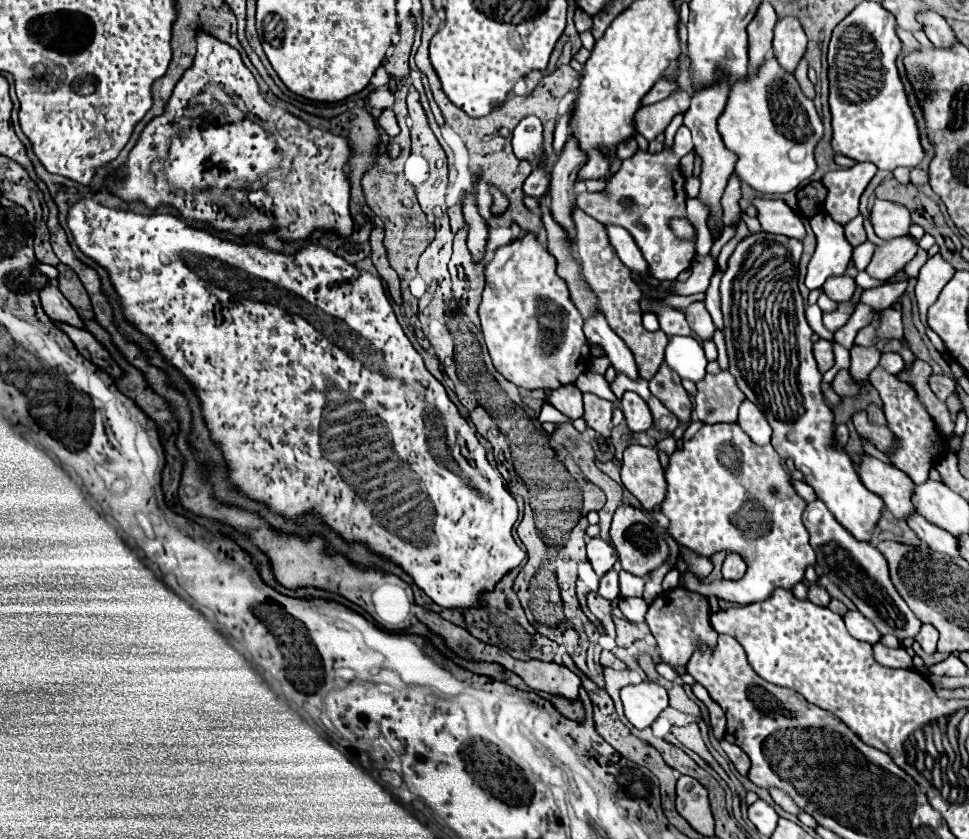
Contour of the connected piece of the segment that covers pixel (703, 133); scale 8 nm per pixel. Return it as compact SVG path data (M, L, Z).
M718 84L718 88L700 88L694 96L692 96L692 106L690 110L684 114L684 126L692 132L692 140L694 140L694 150L696 154L700 156L702 160L702 168L700 168L700 182L702 182L702 188L700 188L700 200L710 206L710 218L714 218L716 222L722 224L722 206L720 206L720 198L722 198L722 192L730 180L730 176L734 174L734 160L738 160L734 156L734 152L730 152L718 130L716 130L716 122L718 122L718 116L724 112L724 106L726 106L726 100L728 100L728 90L730 86L728 84Z

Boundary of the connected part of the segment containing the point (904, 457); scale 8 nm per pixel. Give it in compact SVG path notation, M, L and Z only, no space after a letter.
M876 366L870 372L870 384L880 392L888 428L898 442L892 452L886 452L890 464L902 470L904 474L908 474L914 480L914 484L926 482L930 468L938 464L938 460L942 460L946 454L946 442L944 442L944 436L938 432L934 418L928 414L926 406L918 400L910 384L898 380L894 374L886 372L882 366Z

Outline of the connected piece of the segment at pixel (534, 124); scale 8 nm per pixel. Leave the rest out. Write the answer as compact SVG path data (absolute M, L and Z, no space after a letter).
M536 116L522 118L520 124L514 128L512 146L514 146L514 154L518 156L518 160L542 164L546 160L542 122Z

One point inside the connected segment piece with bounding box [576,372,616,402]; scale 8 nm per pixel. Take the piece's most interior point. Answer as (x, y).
(589, 382)

